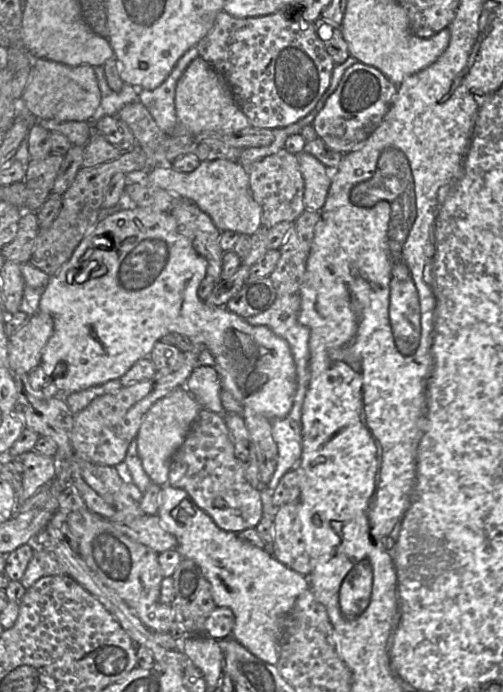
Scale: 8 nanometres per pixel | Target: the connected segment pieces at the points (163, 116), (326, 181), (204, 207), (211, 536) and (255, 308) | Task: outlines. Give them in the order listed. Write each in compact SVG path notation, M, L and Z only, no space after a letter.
M194 46L187 50L174 66L164 82L154 90L138 89L138 99L147 108L157 126L167 136L172 136L178 125L175 110L176 85L184 70L199 56Z
M305 151L297 154L297 158L304 178L305 207L308 210L320 211L324 206L334 169L328 169Z
M201 161L190 173L178 172L172 167L156 167L147 172L147 180L158 188L195 202L220 231L230 230L251 236L262 226L262 208L251 194L247 167L238 161Z
M168 484L162 487L157 514L166 530L176 537L178 543L176 549L183 559L191 559L200 566L211 584L211 592L216 606L228 607L233 611L235 625L232 637L261 660L277 665L286 620L297 598L310 588L308 577L288 568L266 549L244 543L238 538L237 533L220 529L182 488L175 488Z
M269 277L247 281L226 304L226 308L243 319L262 313L277 295Z

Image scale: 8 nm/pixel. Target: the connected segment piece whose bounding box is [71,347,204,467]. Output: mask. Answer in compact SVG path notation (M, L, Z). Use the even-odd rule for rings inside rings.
M196 347L192 351L183 352L183 364L176 363L161 371L156 371L153 378L147 381L122 387L116 393L99 396L77 413L74 416L71 442L78 456L92 463L122 467L129 445L136 438L149 409L175 389L185 387L191 373L198 367L198 356L203 348Z

